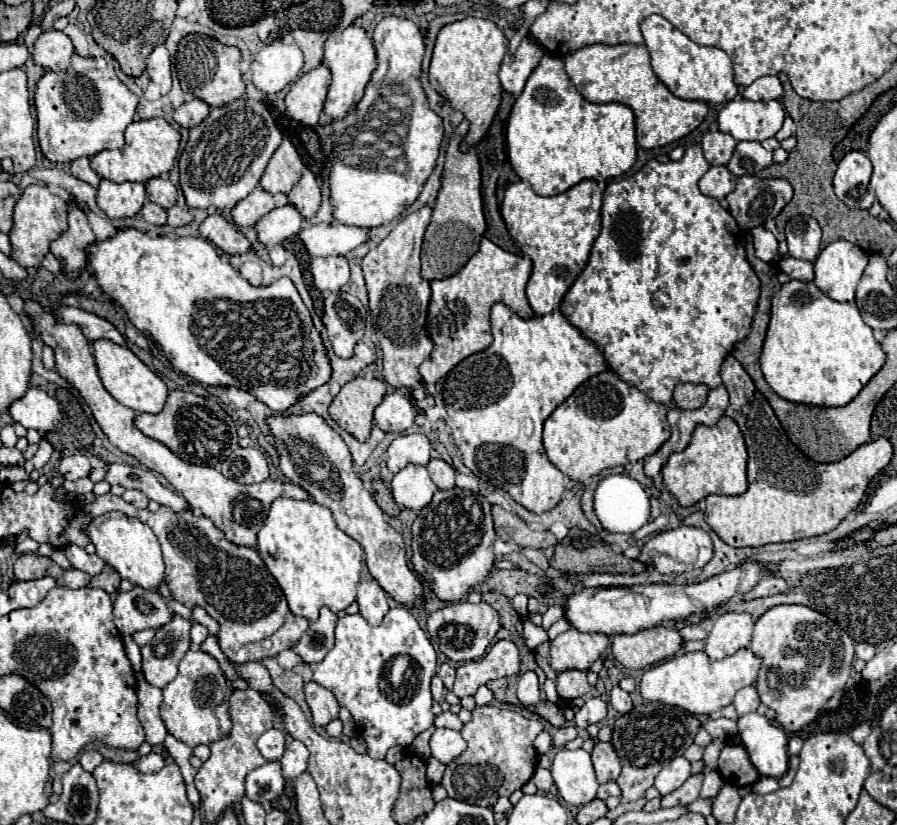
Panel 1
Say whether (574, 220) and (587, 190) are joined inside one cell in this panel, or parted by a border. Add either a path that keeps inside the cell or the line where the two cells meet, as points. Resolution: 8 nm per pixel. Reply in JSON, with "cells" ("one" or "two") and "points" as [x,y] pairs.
{"cells":"one","points":[[569,213]]}

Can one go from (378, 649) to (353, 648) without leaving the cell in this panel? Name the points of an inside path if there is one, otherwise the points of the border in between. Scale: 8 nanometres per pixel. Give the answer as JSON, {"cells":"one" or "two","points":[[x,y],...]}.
{"cells":"one","points":[[365,647]]}

